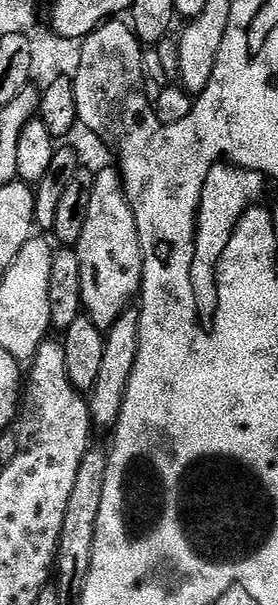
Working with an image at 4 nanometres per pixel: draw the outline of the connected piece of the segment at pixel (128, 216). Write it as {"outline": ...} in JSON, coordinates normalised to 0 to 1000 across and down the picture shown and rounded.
{"outline":[[[414,274],[374,276],[363,283],[342,284],[345,298],[338,299],[338,321],[324,324],[324,352],[309,352],[309,379],[295,379],[295,392],[288,400],[273,403],[266,413],[281,418],[281,431],[295,431],[295,498],[302,499],[299,512],[353,545],[385,550],[406,537],[424,531],[424,524],[439,524],[439,517],[464,512],[478,506],[482,496],[500,489],[504,478],[518,471],[518,420],[511,418],[511,405],[496,392],[496,372],[482,365],[482,352],[475,342],[460,336],[460,327],[446,317],[446,301],[432,291],[428,281]]]}

